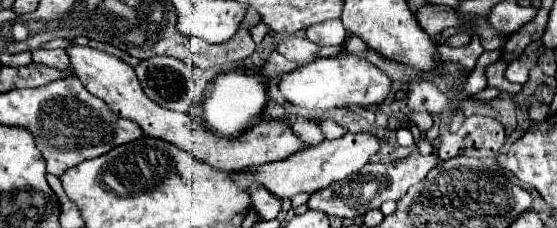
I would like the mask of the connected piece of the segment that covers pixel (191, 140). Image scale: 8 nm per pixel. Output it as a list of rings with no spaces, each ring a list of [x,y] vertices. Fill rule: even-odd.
[[[72,45],[66,51],[70,57],[70,67],[72,67],[74,75],[84,83],[84,87],[92,95],[100,97],[116,115],[138,123],[140,129],[144,131],[144,135],[158,137],[158,139],[164,139],[176,147],[182,147],[192,157],[196,157],[200,161],[208,161],[208,165],[212,165],[216,169],[232,173],[232,171],[246,169],[252,165],[286,159],[288,155],[296,153],[296,149],[304,147],[304,143],[280,121],[260,121],[254,127],[246,129],[238,137],[220,137],[212,131],[206,131],[206,127],[200,119],[194,119],[186,113],[174,113],[174,111],[160,107],[158,103],[152,103],[144,95],[134,69],[128,63],[120,61],[118,57],[98,51],[98,49],[92,49],[92,47],[78,47],[78,45]]]

